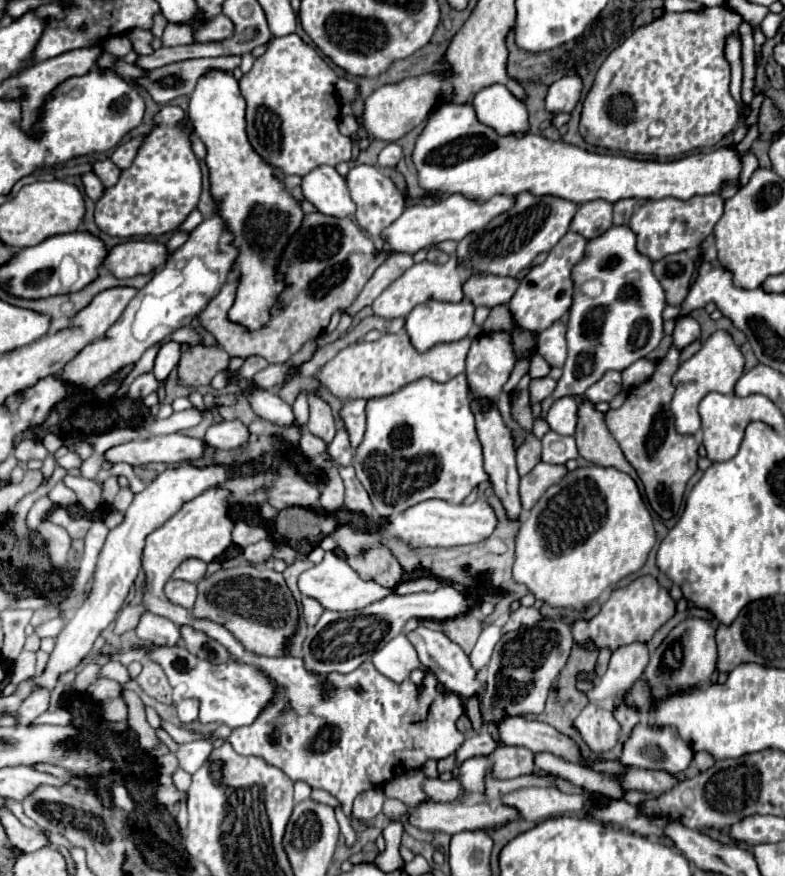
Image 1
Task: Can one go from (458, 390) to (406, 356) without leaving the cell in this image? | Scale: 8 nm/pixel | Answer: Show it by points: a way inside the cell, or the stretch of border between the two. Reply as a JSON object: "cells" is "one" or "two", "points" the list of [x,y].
{"cells":"two","points":[[392,394],[424,377],[429,377],[432,381],[437,381],[438,383],[447,383],[450,379],[465,372]]}

